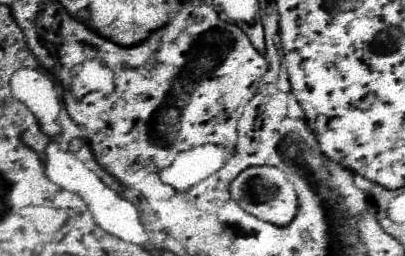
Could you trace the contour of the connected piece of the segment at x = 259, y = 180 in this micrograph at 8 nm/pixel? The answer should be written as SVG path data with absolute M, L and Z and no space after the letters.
M249 166L245 168L229 186L231 198L249 214L273 222L273 224L287 224L297 212L297 196L287 180L285 172L273 166Z

